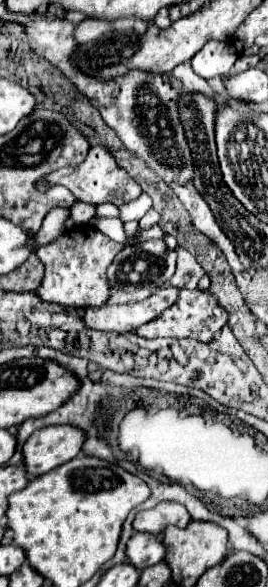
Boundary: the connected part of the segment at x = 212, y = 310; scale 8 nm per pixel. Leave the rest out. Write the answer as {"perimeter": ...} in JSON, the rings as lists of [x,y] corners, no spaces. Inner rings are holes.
{"perimeter":[[[181,289],[179,291],[179,299],[175,305],[171,305],[161,317],[153,319],[149,325],[143,325],[137,335],[147,337],[147,339],[155,339],[155,337],[189,337],[189,339],[197,339],[203,343],[209,343],[215,333],[227,323],[227,311],[219,305],[217,297],[209,291],[201,291],[201,289]]]}

